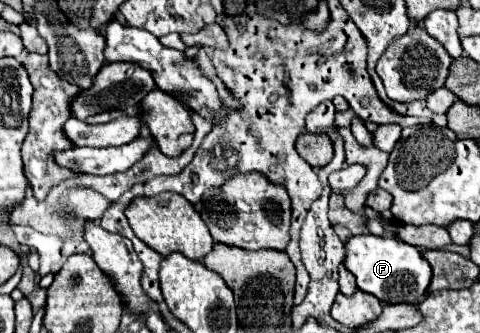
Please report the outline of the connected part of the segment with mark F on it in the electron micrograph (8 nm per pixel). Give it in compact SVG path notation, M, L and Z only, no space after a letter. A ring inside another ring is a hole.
M362 234L346 240L346 270L350 270L362 292L376 296L386 304L416 304L426 296L430 284L430 264L422 258L418 248L396 238Z

